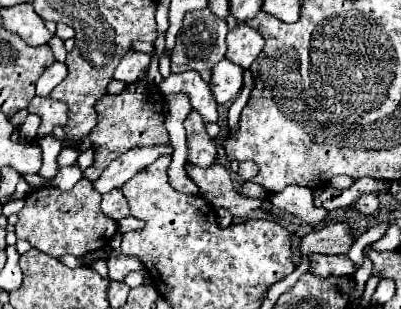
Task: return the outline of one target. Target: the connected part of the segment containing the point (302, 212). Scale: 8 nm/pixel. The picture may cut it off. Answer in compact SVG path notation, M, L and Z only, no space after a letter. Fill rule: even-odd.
M287 186L283 192L271 194L271 202L277 208L291 212L309 224L319 224L327 216L327 210L315 206L311 190L303 186Z

